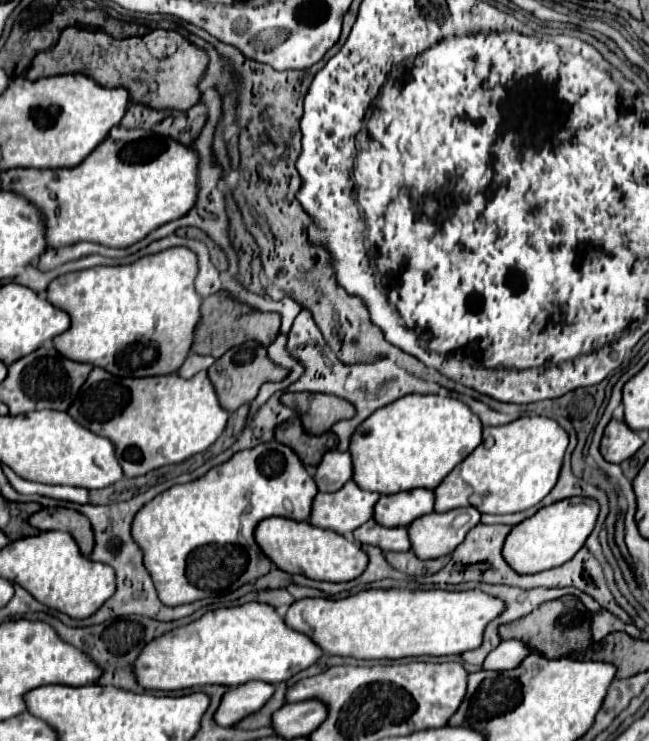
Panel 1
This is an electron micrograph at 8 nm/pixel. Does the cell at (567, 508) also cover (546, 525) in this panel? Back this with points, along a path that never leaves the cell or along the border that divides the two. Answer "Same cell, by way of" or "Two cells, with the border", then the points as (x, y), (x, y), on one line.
Same cell, by way of (560, 519)

